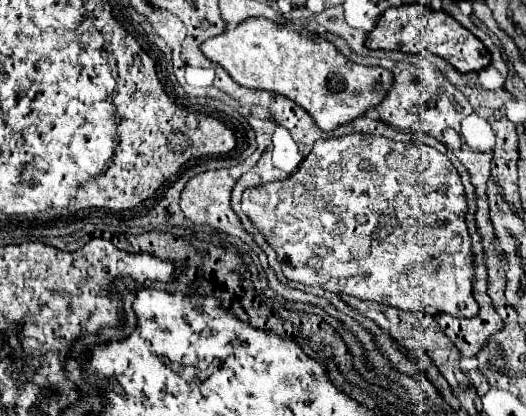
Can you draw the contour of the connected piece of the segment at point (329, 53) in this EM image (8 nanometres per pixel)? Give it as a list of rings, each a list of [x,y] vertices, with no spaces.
[[[266,17],[248,19],[208,39],[202,45],[202,53],[210,61],[222,65],[236,83],[294,99],[312,115],[322,131],[332,131],[338,125],[362,117],[370,107],[386,99],[394,83],[388,69],[352,63],[322,35],[310,33],[298,23],[288,21],[280,25]]]

